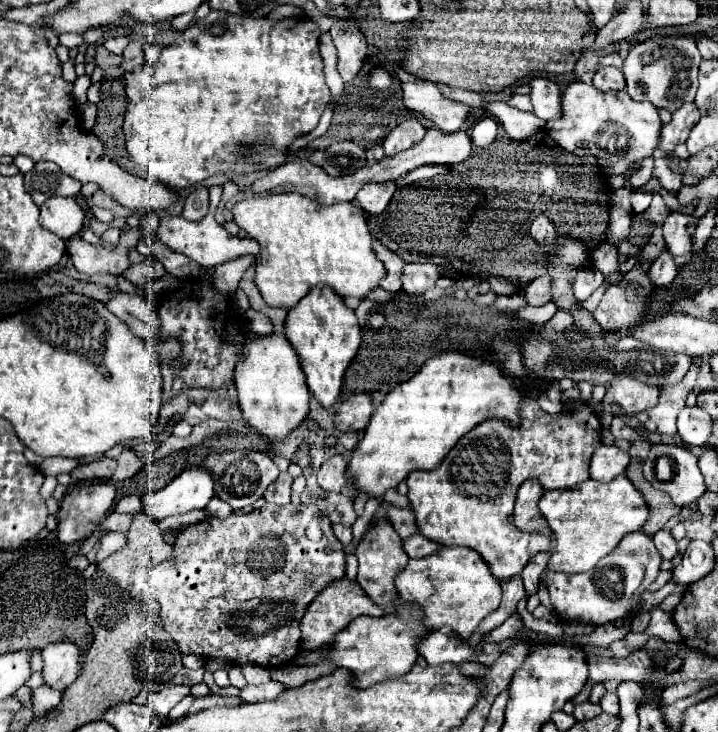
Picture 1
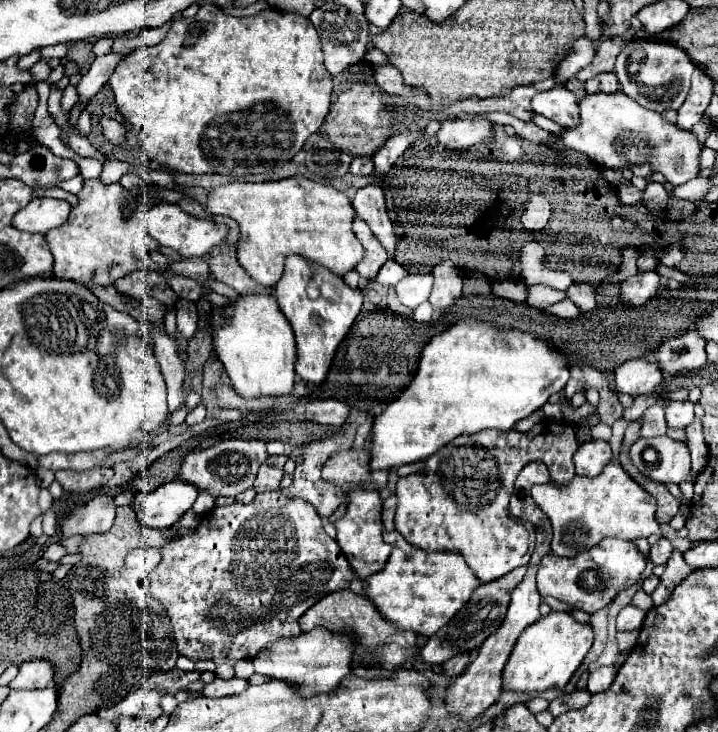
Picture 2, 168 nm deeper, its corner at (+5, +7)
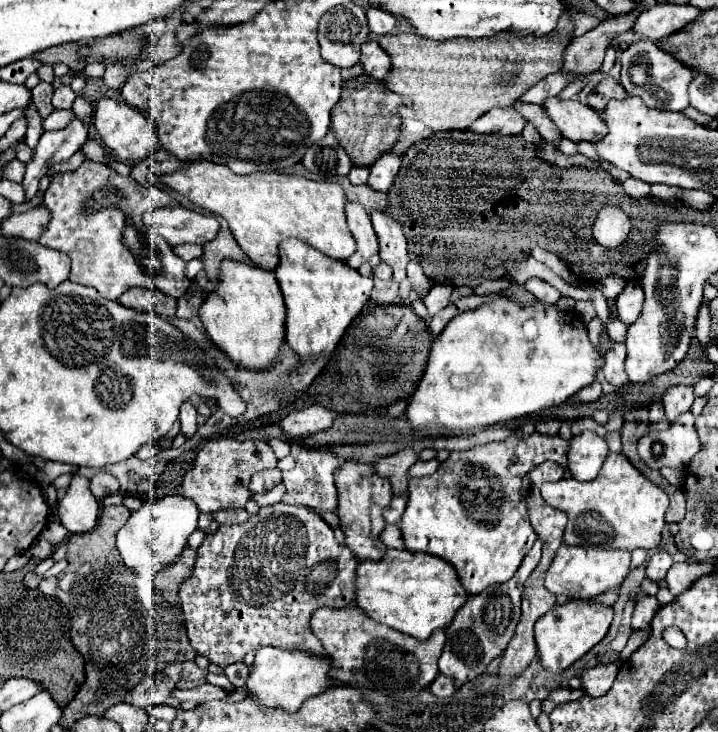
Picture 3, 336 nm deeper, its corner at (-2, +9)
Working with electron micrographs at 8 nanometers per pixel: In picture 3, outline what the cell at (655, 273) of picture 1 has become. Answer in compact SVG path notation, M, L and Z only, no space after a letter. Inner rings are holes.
M628 283L622 293L616 297L616 317L624 323L624 325L632 325L644 305L644 291L638 283Z

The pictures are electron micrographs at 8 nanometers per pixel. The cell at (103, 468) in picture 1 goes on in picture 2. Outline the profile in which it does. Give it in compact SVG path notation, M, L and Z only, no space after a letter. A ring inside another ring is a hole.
M93 467L89 471L57 471L55 479L63 485L65 491L73 491L73 493L87 493L95 487L105 485L109 479L113 477L113 469L111 467Z

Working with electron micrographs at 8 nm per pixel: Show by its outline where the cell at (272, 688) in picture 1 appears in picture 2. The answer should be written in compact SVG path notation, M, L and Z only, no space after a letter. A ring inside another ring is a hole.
M215 679L213 683L205 685L205 689L201 691L207 697L223 697L223 695L233 695L233 693L241 693L249 687L247 679Z

